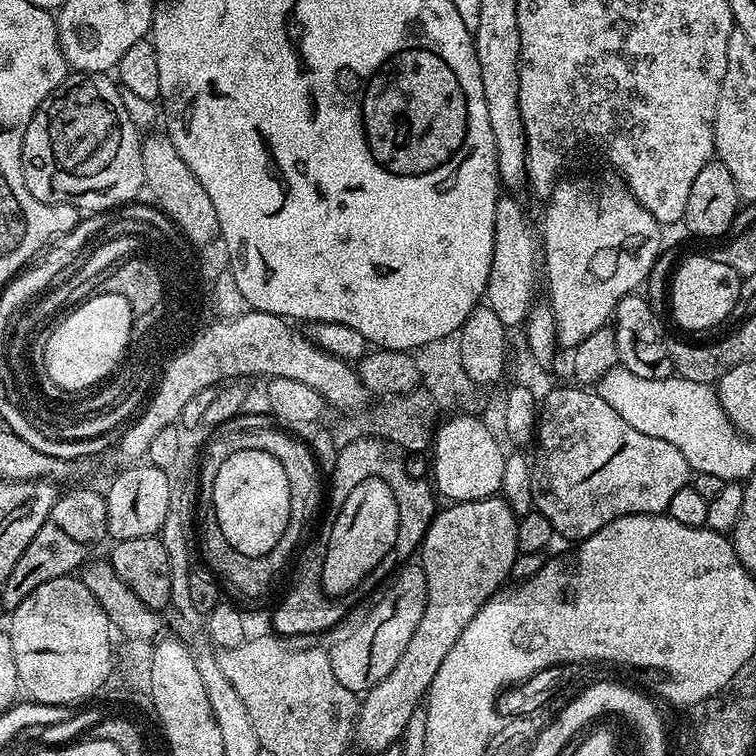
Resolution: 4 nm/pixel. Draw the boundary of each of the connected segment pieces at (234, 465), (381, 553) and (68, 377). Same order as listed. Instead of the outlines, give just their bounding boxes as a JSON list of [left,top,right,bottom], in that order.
[[211,450,290,556],[320,479,402,598],[46,291,133,392]]

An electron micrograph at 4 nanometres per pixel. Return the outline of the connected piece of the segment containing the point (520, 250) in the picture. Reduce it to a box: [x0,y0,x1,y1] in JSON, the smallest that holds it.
[486,195,538,326]

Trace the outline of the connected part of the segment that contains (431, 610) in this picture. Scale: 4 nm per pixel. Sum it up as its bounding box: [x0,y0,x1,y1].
[355,495,518,754]

